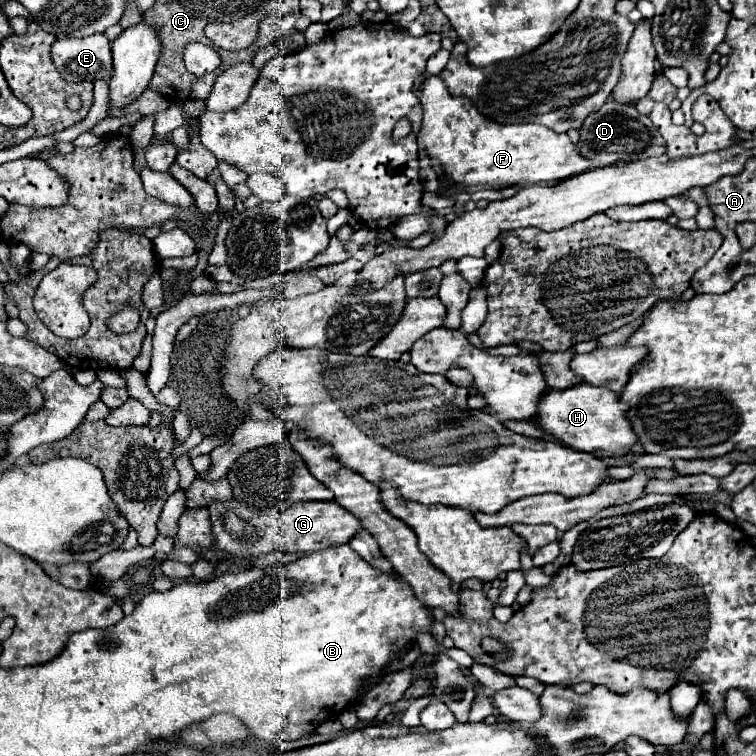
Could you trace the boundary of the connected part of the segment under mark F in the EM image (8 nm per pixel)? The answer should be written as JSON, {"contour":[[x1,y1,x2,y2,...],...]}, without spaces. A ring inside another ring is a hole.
{"contour":[[438,74,424,78,420,104,422,126,416,142,428,158,442,164,448,180,462,188,502,188,528,182,552,184,592,168,576,152,568,134,558,134,540,124,498,124,484,116,470,98,452,96]]}

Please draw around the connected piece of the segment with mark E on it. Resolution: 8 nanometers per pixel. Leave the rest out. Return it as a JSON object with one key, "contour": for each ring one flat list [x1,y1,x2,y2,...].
{"contour":[[104,34,64,38,52,44,52,62,68,82,94,82,112,76,112,50]]}

